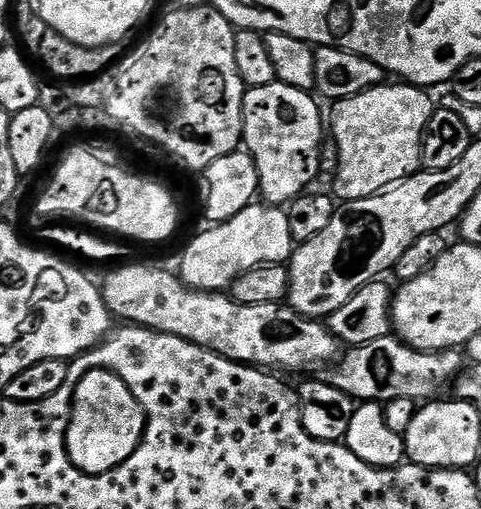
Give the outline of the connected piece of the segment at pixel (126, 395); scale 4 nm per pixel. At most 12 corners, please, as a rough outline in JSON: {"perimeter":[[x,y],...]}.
{"perimeter":[[91,370],[73,391],[70,462],[117,468],[145,436],[121,379]]}

